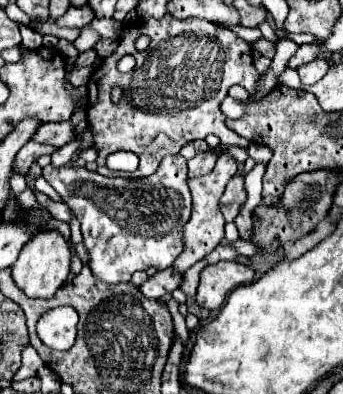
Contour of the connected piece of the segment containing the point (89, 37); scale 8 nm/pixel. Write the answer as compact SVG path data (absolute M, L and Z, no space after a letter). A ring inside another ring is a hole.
M84 29L80 37L74 41L74 47L94 47L100 41L100 35L92 29Z

